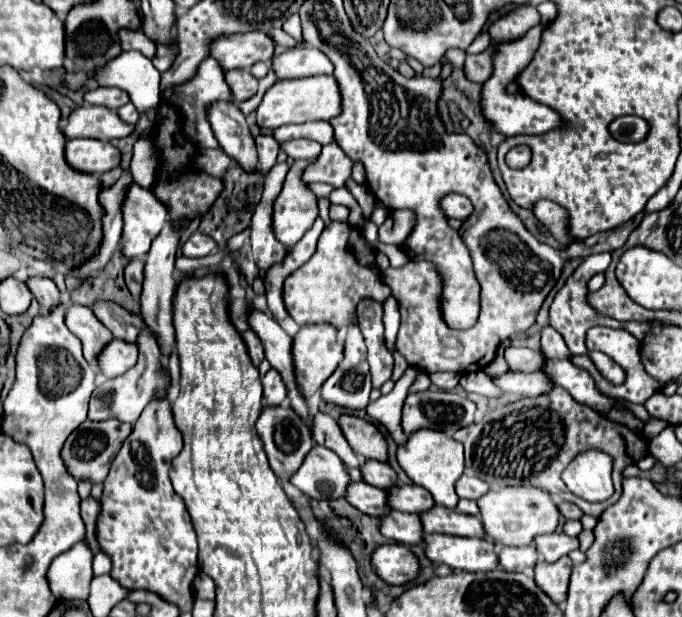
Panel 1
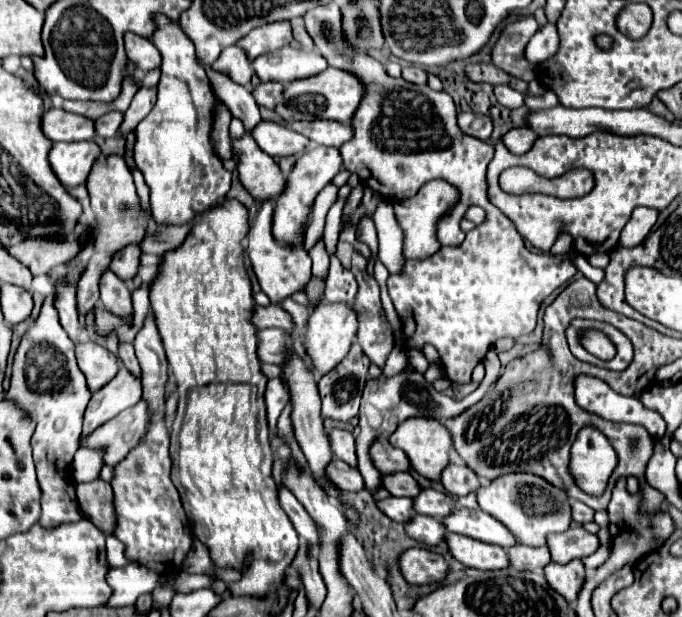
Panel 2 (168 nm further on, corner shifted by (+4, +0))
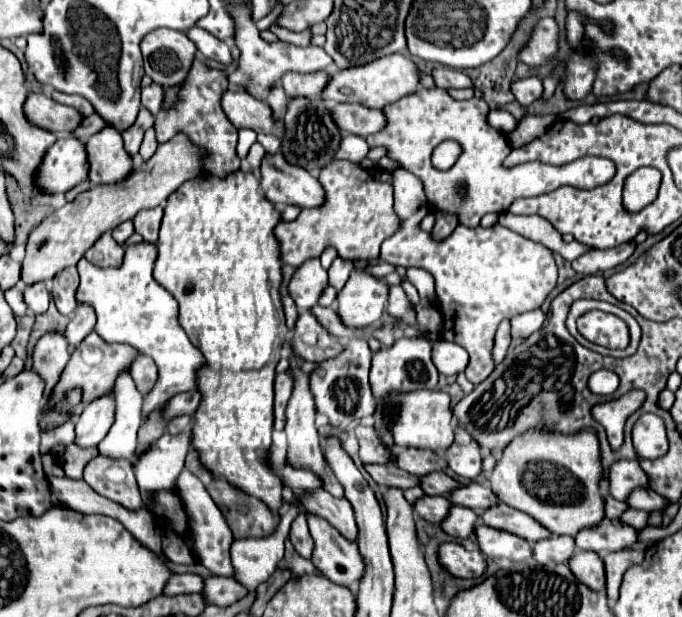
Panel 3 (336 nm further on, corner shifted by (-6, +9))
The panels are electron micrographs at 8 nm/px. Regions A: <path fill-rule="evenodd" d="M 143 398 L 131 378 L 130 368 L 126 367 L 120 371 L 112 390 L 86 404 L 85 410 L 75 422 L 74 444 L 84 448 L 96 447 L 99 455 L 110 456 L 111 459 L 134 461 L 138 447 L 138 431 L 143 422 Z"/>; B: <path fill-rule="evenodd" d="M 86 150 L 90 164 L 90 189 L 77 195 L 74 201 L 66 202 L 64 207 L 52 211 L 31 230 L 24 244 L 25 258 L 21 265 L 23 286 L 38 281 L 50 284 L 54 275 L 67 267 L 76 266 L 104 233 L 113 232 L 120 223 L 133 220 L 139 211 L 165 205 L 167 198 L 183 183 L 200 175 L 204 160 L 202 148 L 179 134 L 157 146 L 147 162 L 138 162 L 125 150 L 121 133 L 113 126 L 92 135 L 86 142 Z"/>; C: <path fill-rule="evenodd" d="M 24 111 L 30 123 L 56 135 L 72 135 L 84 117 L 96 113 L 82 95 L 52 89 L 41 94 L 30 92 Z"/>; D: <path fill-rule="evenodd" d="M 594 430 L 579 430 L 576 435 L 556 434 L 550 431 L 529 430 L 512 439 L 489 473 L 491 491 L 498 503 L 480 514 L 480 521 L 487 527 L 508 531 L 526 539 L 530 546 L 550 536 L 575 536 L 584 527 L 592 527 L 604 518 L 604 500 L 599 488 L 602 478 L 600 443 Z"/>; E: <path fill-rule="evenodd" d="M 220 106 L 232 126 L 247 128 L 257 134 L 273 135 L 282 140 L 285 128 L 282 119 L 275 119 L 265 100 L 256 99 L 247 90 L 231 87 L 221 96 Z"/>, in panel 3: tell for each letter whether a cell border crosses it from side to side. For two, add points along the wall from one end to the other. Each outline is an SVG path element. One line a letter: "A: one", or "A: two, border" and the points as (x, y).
A: two, border (113, 389), (115, 418), (105, 436), (96, 446)
B: two, border (136, 161), (132, 171), (118, 182), (91, 185)
C: two, border (48, 92), (55, 100), (74, 107), (83, 117)
D: two, border (498, 502), (504, 502), (526, 512), (544, 526), (550, 535)
E: one

